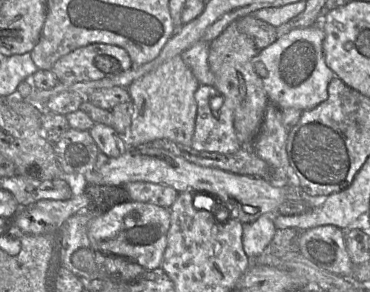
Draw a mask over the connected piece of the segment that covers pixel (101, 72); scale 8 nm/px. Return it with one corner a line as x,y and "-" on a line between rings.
93,43
64,55
51,71
59,82
73,84
116,76
132,66
128,52
122,47

